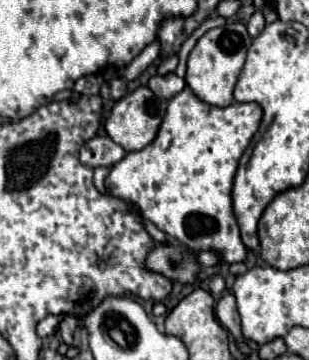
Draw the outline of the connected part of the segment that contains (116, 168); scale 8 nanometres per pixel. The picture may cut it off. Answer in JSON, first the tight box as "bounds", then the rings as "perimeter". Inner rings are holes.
{"bounds":[106,85,262,263],"perimeter":[[[186,85],[182,93],[170,99],[156,139],[148,147],[128,153],[122,161],[110,167],[110,173],[106,177],[106,193],[112,197],[134,201],[140,207],[144,219],[152,221],[168,237],[194,251],[212,251],[226,263],[244,261],[246,247],[240,241],[240,229],[232,213],[230,193],[238,159],[258,131],[260,121],[262,107],[258,103],[232,103],[228,107],[212,107],[200,101]]]}

